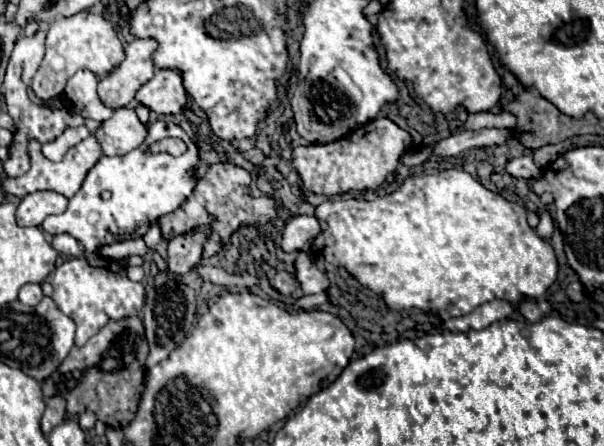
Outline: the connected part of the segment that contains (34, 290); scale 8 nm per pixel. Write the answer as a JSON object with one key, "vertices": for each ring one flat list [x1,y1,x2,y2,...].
{"vertices":[[32,283,24,285,24,287,20,289,20,293,18,293,18,299,20,299,24,305,30,305,30,307,34,307,36,303,40,303,42,297,44,297,44,295,42,295,40,285,32,285]]}

